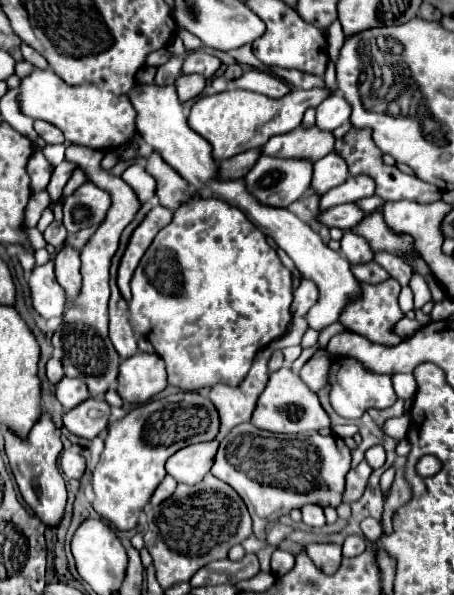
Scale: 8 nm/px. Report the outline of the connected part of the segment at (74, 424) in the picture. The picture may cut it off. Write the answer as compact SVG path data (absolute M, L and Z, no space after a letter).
M92 396L64 414L64 426L80 436L80 438L94 438L108 426L110 406L104 400L94 400Z

